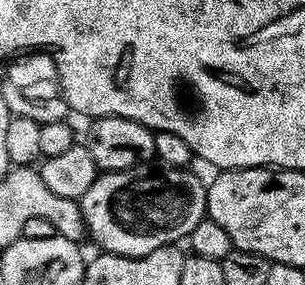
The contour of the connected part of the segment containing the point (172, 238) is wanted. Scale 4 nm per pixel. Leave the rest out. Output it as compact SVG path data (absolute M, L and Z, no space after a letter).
M144 164L128 170L108 170L93 180L89 192L81 199L83 220L87 225L90 241L99 245L100 251L140 258L162 246L178 243L178 238L186 239L197 228L197 224L207 213L207 186L192 171L177 166Z

